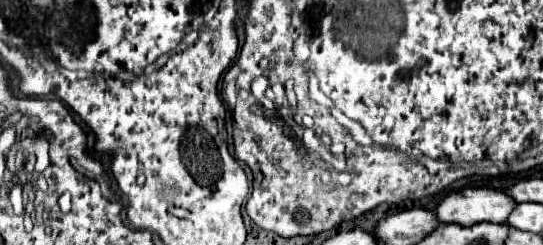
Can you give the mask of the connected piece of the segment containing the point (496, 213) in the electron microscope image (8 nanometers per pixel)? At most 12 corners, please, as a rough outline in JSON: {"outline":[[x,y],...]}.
{"outline":[[466,187],[436,209],[442,223],[506,223],[506,191]]}

